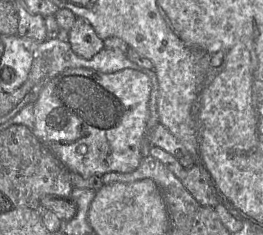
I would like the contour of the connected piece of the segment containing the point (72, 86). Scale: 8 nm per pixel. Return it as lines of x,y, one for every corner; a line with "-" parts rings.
86,68
65,69
43,87
35,102
33,134
69,172
76,172
84,178
103,176
109,172
132,172
144,159
141,142
150,117
151,91
151,79
141,70
123,69
114,73
101,73

